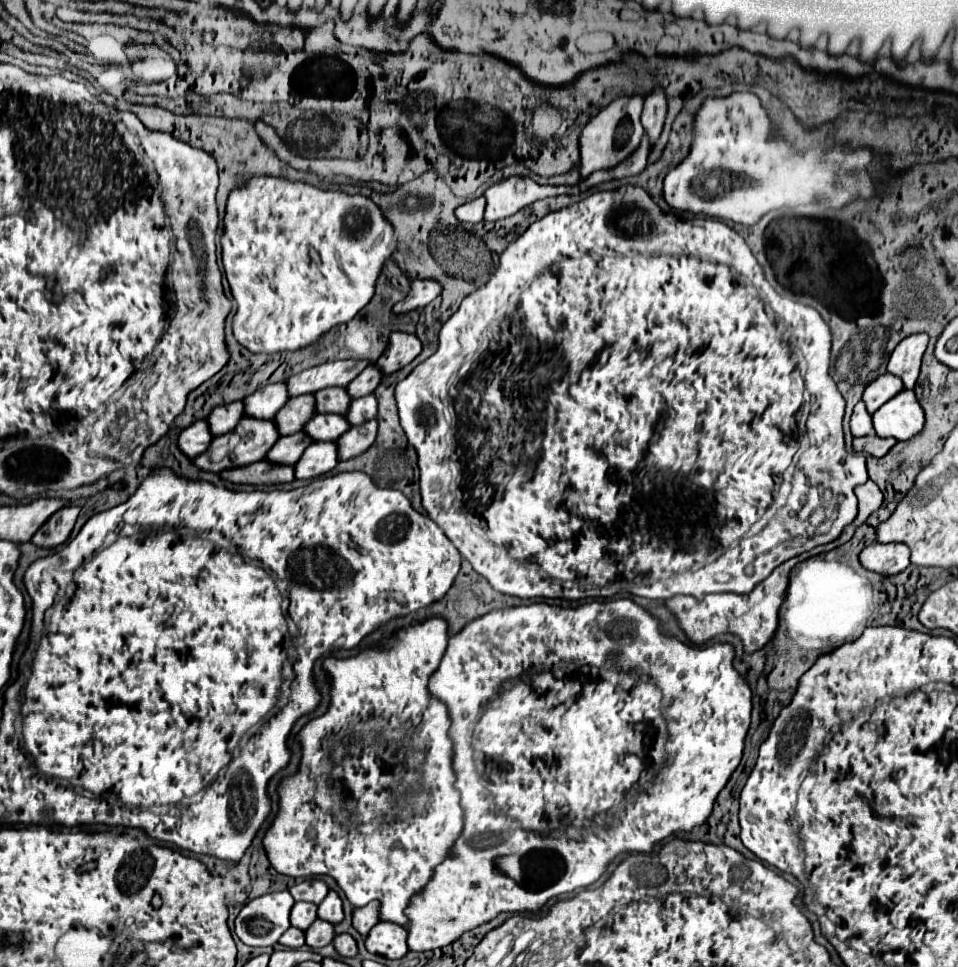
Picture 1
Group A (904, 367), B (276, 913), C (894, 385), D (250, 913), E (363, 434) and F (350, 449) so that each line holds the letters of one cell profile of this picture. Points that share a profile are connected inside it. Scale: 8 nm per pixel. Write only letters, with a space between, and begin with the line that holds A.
A
B D
C
E F

